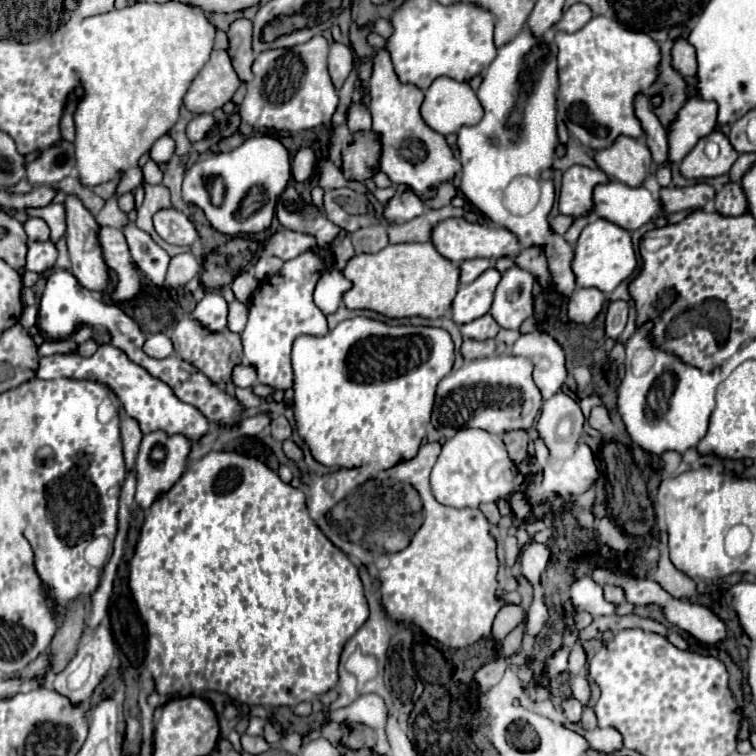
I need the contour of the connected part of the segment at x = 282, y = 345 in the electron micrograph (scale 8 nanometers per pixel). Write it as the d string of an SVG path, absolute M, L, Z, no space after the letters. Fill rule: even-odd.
M305 252L293 260L287 260L277 276L271 276L261 284L261 294L257 294L249 306L249 320L241 332L243 340L243 362L255 364L259 382L269 384L279 390L293 388L293 366L291 366L291 346L299 336L325 336L329 332L325 314L313 302L313 288L325 268L325 258L319 252Z

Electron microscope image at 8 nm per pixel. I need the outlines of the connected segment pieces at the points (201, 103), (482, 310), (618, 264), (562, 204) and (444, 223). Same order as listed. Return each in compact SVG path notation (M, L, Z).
M213 50L211 60L191 82L185 94L185 106L193 114L209 114L227 104L241 80L233 72L229 54L225 50Z
M489 268L475 282L459 286L457 296L451 302L453 322L467 324L467 322L487 314L499 280L501 280L501 274L495 268Z
M595 218L583 228L573 250L575 250L575 256L571 262L571 270L575 274L577 288L593 286L593 288L599 288L601 292L609 294L615 290L615 286L619 282L629 278L637 266L635 250L631 250L629 232L619 228L617 224L609 224L609 220L603 220L603 218Z
M571 166L563 174L561 194L559 194L559 212L579 218L593 214L593 188L597 184L607 184L609 176L599 168Z
M447 218L441 220L433 230L431 230L431 242L437 248L439 254L443 254L447 260L451 260L453 264L461 264L463 260L469 258L501 258L501 256L515 256L521 248L517 238L505 230L505 228L489 228L489 226L481 226L481 224L471 224L463 218Z

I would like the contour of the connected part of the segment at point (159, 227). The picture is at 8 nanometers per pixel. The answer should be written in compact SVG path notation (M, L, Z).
M173 206L157 210L157 214L153 216L153 224L155 224L157 234L169 244L191 246L191 242L195 242L199 236L189 216Z

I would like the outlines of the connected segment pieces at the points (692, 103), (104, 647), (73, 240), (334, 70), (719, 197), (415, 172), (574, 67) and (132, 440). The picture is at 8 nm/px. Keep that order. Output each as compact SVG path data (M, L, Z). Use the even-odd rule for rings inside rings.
M689 98L677 112L677 118L669 126L669 166L683 160L699 138L713 132L717 126L717 104L701 98Z
M103 624L97 626L93 638L91 638L87 644L83 644L83 646L77 650L75 658L67 664L67 668L53 678L53 690L59 692L61 696L67 696L67 698L71 700L71 704L75 704L75 706L85 704L85 702L93 696L93 690L101 684L101 680L105 678L107 670L111 668L118 657L119 648L117 648L117 644L115 644L112 633L109 632L109 628L103 626Z
M67 196L65 208L67 208L67 248L69 248L69 256L71 256L71 272L83 288L107 296L111 292L109 290L111 278L109 278L109 268L107 268L101 248L99 248L99 224L85 210L85 206L79 202L77 196Z
M341 42L331 44L331 50L329 50L329 74L331 74L335 90L341 90L343 82L349 78L351 72L353 72L353 52Z
M727 182L715 194L715 210L723 216L741 216L747 212L747 198L739 182Z
M379 48L371 58L373 72L367 82L369 88L369 112L373 118L371 132L381 144L379 170L385 172L393 184L409 186L419 194L425 194L431 186L443 180L451 180L461 168L453 158L453 150L445 142L445 136L433 132L421 118L419 106L423 92L415 84L403 84L393 68L391 56L385 48Z
M593 16L581 30L577 30L577 32L573 32L573 34L569 34L569 32L555 32L555 44L557 44L557 48L559 48L559 54L557 54L557 60L559 60L559 92L557 92L557 118L567 126L567 130L569 130L569 134L573 136L573 138L577 138L583 146L587 146L587 148L591 148L591 150L599 150L599 148L607 148L619 134L625 134L625 136L631 136L631 138L639 138L639 136L643 136L643 130L641 130L641 124L639 124L639 120L635 118L635 114L633 114L633 98L635 98L635 94L637 92L641 92L641 90L645 90L653 80L655 80L655 76L657 76L657 70L655 70L655 66L657 66L657 62L659 62L659 48L657 48L657 44L651 40L651 36L646 32L639 32L635 30L629 30L625 24L621 24L619 20L615 20L615 18L607 18L607 16Z
M123 418L121 420L121 440L123 440L123 452L125 452L125 464L127 468L135 466L135 456L137 456L137 448L141 442L143 434L141 428L137 424L135 418Z

